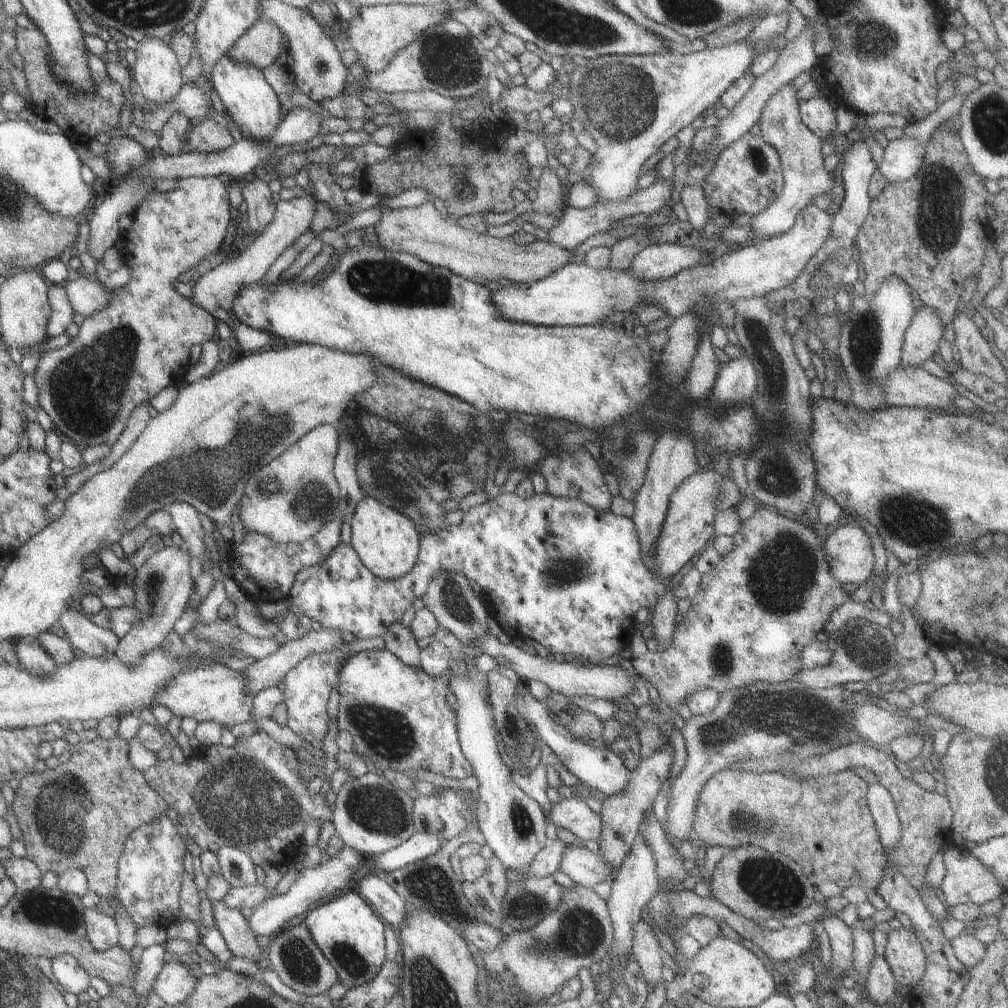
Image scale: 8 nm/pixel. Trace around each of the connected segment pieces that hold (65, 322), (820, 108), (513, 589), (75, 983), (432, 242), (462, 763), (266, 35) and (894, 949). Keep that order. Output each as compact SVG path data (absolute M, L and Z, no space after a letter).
M50 285L48 297L51 314L47 323L46 337L50 339L66 331L72 324L75 313L68 303L62 286Z
M815 97L799 102L802 123L821 140L834 134L835 110L824 97Z
M502 492L465 512L460 524L447 525L436 534L424 536L414 568L400 578L382 580L374 576L362 564L351 544L340 541L328 558L320 564L306 566L297 574L286 599L308 618L320 622L322 627L340 630L342 640L350 643L364 638L382 638L388 626L400 622L414 601L424 596L432 576L444 570L459 572L482 588L490 612L513 641L544 646L550 654L572 654L586 661L596 661L598 665L603 662L610 665L608 660L614 654L629 648L638 610L653 606L662 596L692 600L702 583L703 575L692 567L685 572L679 586L668 588L646 568L641 552L640 538L630 517L616 516L611 510L596 510L582 504L578 498L556 498L548 493L522 498L514 492Z
M63 953L52 959L52 974L64 989L64 994L80 995L90 986L90 976L79 961L70 954Z
M432 200L418 207L399 207L398 209L390 209L388 205L383 203L383 210L381 211L381 218L376 227L376 232L377 240L382 249L410 253L432 266L450 270L450 272L454 272L454 274L478 284L486 284L488 280L496 282L502 280L502 278L508 278L514 283L529 284L548 276L548 274L552 274L554 270L558 270L564 264L568 264L570 258L576 257L574 254L575 248L567 249L544 240L536 239L532 244L519 244L506 237L501 239L487 234L476 233L474 229L464 229L452 223L451 218L449 220L441 219L441 215L436 210Z
M386 649L360 651L352 658L348 658L340 670L337 683L340 694L338 714L336 714L338 729L350 733L354 739L354 751L368 756L380 773L387 768L400 772L424 769L452 779L462 780L473 776L473 767L459 746L455 710L446 701L450 680L460 674L466 674L466 664L460 660L450 659L448 668L440 676L432 678L424 669L408 666Z
M259 19L226 53L234 61L252 64L264 71L277 62L283 43L284 36L275 24L270 20Z
M904 927L887 929L883 958L898 984L918 983L927 964L921 941L914 931Z

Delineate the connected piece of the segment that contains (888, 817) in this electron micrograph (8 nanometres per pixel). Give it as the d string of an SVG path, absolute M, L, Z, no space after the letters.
M879 783L867 784L867 806L875 821L881 844L887 854L889 848L898 843L901 838L901 827L897 818L895 807L888 793Z

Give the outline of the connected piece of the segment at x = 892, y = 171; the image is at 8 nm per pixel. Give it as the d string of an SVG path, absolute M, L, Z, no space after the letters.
M910 138L892 140L886 146L880 162L876 163L876 171L889 183L909 180L922 166L926 148L927 144Z

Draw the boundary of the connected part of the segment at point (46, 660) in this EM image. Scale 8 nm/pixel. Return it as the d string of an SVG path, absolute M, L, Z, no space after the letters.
M33 636L15 638L13 647L20 664L28 672L38 674L38 676L42 676L42 674L46 676L46 674L50 674L54 670L56 664L48 656L48 652L42 650L38 638Z

